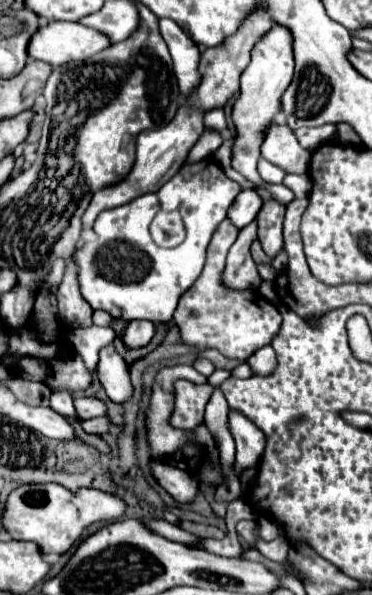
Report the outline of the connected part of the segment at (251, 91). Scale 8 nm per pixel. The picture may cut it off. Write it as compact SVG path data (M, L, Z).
M273 24L269 34L255 44L251 64L241 74L239 98L235 100L233 112L231 112L231 118L235 124L233 156L231 156L233 170L241 172L251 182L267 189L273 199L285 205L295 198L293 192L283 184L269 184L261 180L257 174L257 162L261 156L259 146L265 138L265 130L273 122L273 118L281 112L281 96L293 80L293 46L291 44L293 44L293 40L289 40L289 32L285 32L285 28L277 28L277 24Z

